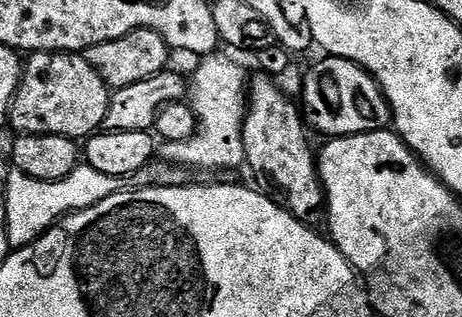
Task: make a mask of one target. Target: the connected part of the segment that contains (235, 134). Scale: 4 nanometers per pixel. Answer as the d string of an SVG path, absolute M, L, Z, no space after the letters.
M223 53L205 56L194 71L188 87L188 102L198 119L198 129L188 141L163 142L160 155L170 165L183 169L199 167L202 171L230 171L242 167L246 161L242 122L246 120L248 102L248 74L238 63Z

